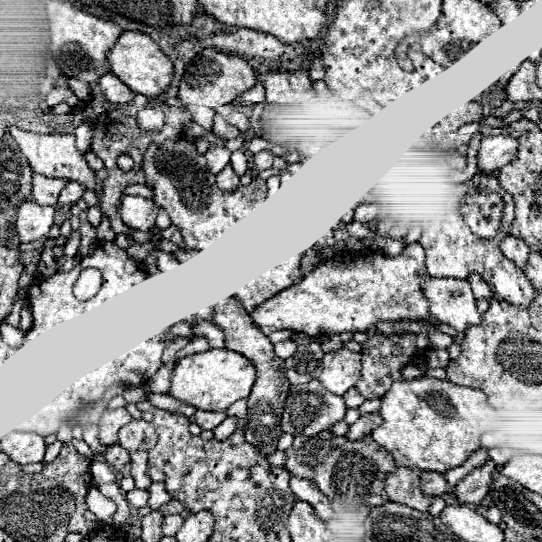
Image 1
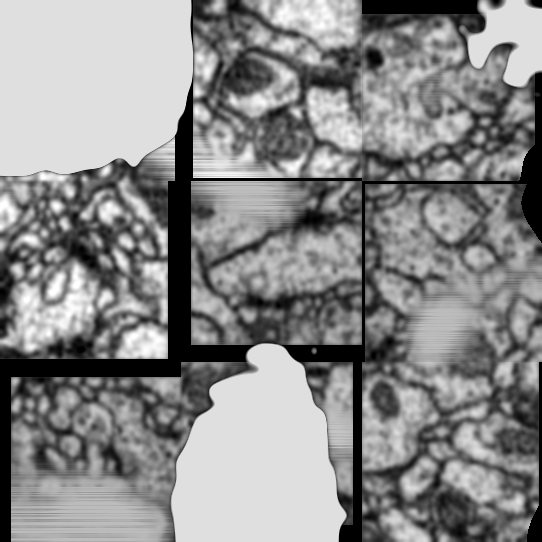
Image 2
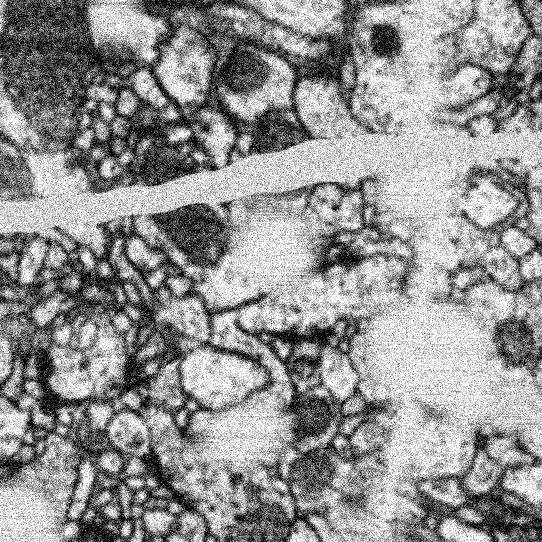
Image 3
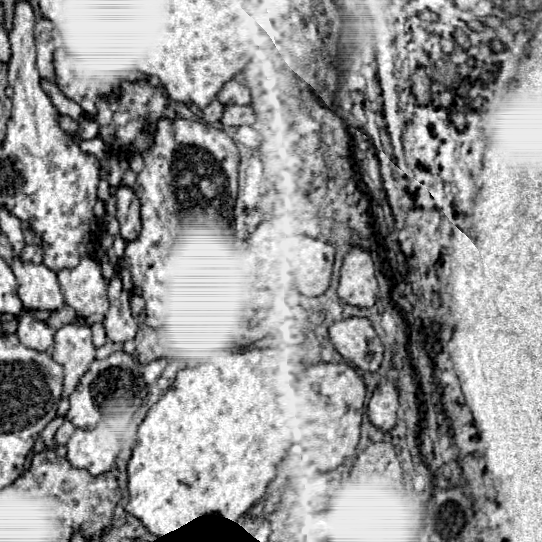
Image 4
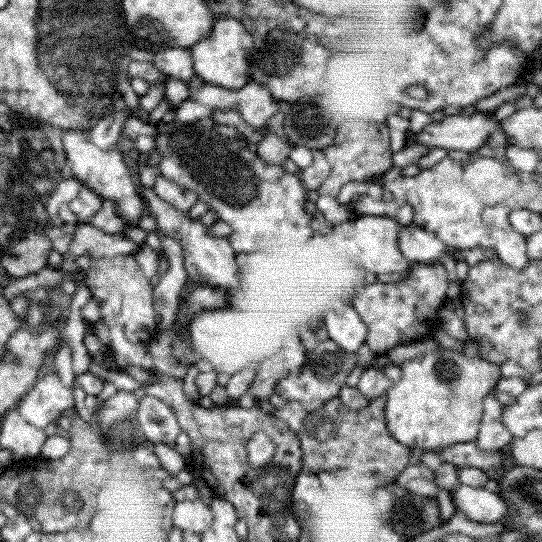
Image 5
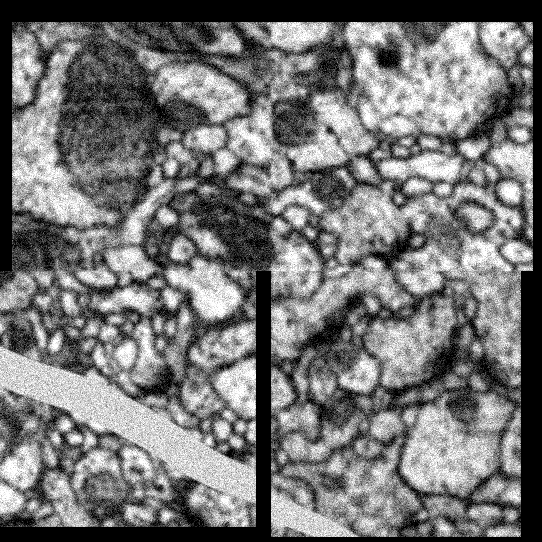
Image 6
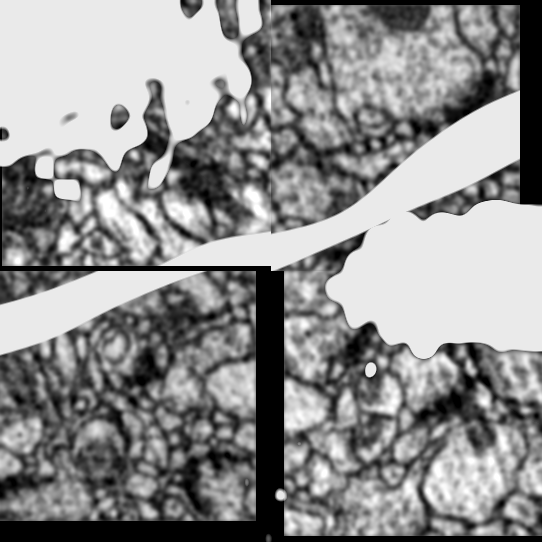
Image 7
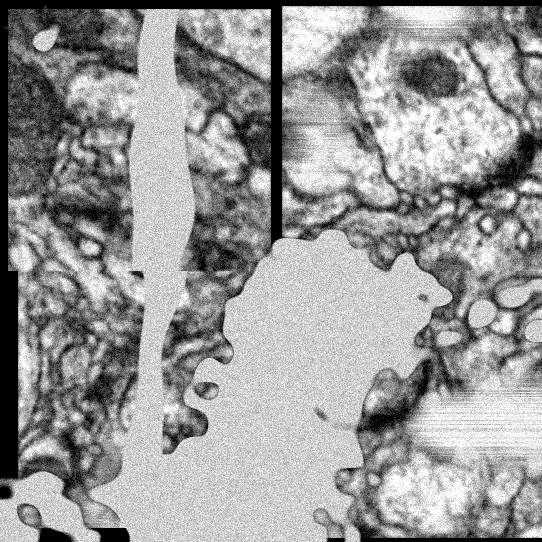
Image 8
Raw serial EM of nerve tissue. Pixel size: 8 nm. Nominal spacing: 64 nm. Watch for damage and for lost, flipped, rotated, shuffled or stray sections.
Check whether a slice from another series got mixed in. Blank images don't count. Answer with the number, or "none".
4

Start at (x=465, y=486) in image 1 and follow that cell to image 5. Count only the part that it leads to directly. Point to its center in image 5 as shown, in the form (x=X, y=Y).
(x=494, y=436)

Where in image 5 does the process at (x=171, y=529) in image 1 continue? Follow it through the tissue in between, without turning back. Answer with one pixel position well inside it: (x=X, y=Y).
(x=195, y=516)

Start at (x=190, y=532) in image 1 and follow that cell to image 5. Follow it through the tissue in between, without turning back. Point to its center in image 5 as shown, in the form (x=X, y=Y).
(x=221, y=537)

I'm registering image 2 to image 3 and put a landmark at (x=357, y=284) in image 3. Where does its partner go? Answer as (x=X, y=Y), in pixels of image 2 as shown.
(x=326, y=250)

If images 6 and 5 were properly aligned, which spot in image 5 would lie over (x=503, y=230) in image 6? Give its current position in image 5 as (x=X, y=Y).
(x=520, y=197)

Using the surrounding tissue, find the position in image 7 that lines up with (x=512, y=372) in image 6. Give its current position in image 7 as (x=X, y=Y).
(x=500, y=388)

